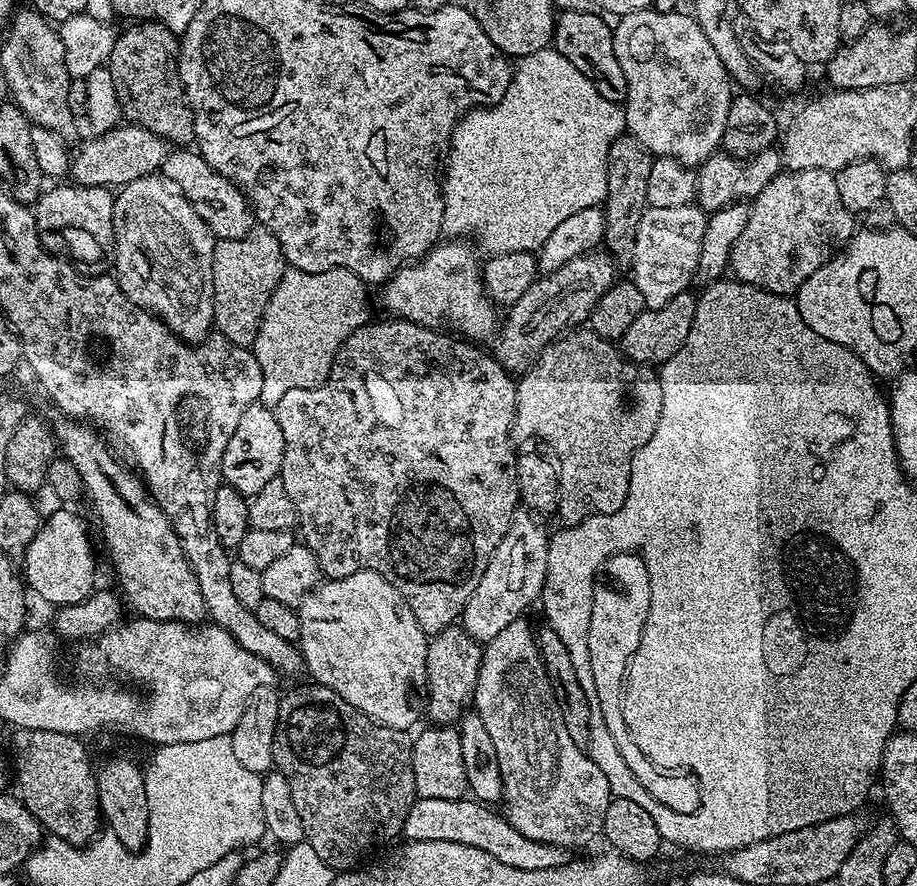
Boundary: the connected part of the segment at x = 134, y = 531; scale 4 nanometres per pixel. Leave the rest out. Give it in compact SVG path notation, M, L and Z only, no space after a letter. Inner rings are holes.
M60 418L54 424L54 435L62 456L72 462L81 475L87 499L92 499L112 568L120 579L119 591L126 600L128 595L129 602L141 617L199 625L206 613L198 578L194 578L194 570L182 550L178 534L174 534L174 526L148 495L144 481L131 467L123 468L116 461L115 454L104 445L105 437L95 427L71 418Z

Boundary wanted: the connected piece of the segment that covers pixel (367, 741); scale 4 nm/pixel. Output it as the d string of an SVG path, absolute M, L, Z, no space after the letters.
M315 682L309 685L309 688L296 688L281 695L272 762L275 771L281 772L289 783L294 808L304 827L304 840L314 846L326 866L352 870L371 848L399 837L404 831L406 814L418 799L412 765L413 737L403 728L377 724L350 706L346 698L334 694L334 690L322 688Z

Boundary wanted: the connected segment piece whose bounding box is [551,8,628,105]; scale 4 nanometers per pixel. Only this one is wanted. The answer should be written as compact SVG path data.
M572 8L569 12L562 13L561 11L555 17L555 32L551 43L556 51L562 54L562 58L574 62L574 66L578 66L578 70L582 70L582 74L586 74L586 78L594 82L602 98L623 105L628 97L628 87L626 86L626 74L622 74L622 66L618 58L614 58L612 29L613 25L607 24L598 13L579 12L578 9Z

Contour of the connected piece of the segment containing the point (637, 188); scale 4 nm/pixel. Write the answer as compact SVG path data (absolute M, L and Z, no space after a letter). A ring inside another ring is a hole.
M625 134L614 141L608 155L608 196L603 202L606 218L606 234L603 247L613 261L620 266L631 265L638 238L638 222L649 207L648 187L650 186L650 166L653 155L647 152L638 141Z

